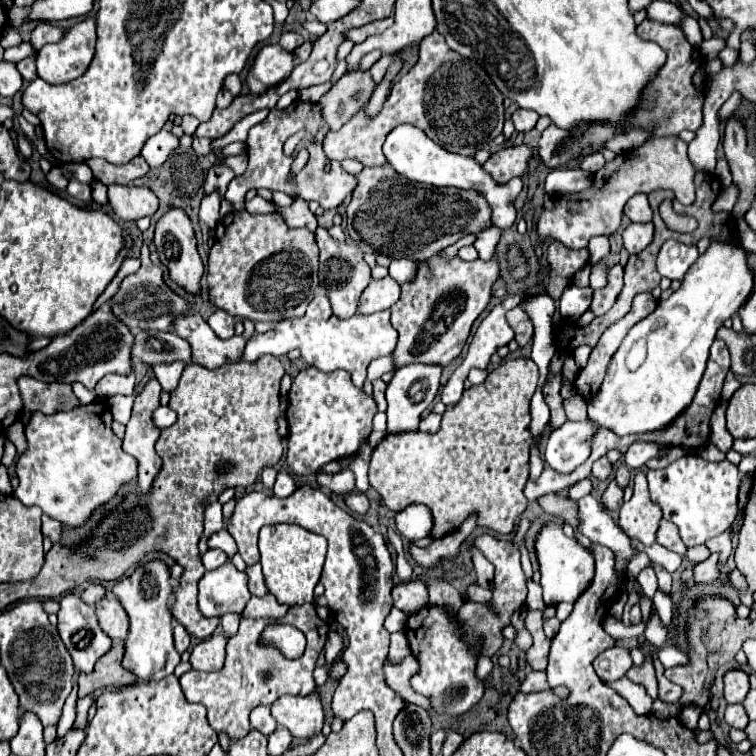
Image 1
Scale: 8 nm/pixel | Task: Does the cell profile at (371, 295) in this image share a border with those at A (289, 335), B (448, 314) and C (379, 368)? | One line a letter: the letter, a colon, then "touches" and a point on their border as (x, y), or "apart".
A: touches (373, 312)
B: touches (398, 297)
C: apart

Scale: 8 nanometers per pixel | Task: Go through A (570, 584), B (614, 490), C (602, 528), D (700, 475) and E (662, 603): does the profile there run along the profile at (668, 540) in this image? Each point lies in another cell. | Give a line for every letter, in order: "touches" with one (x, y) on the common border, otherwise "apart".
A: apart
B: apart
C: apart
D: touches (678, 531)
E: apart

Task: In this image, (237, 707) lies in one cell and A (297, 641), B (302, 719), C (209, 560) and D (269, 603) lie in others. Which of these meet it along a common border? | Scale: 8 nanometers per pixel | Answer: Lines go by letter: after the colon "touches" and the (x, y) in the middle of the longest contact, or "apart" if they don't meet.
A: touches (277, 646)
B: touches (292, 694)
C: apart
D: touches (266, 617)

